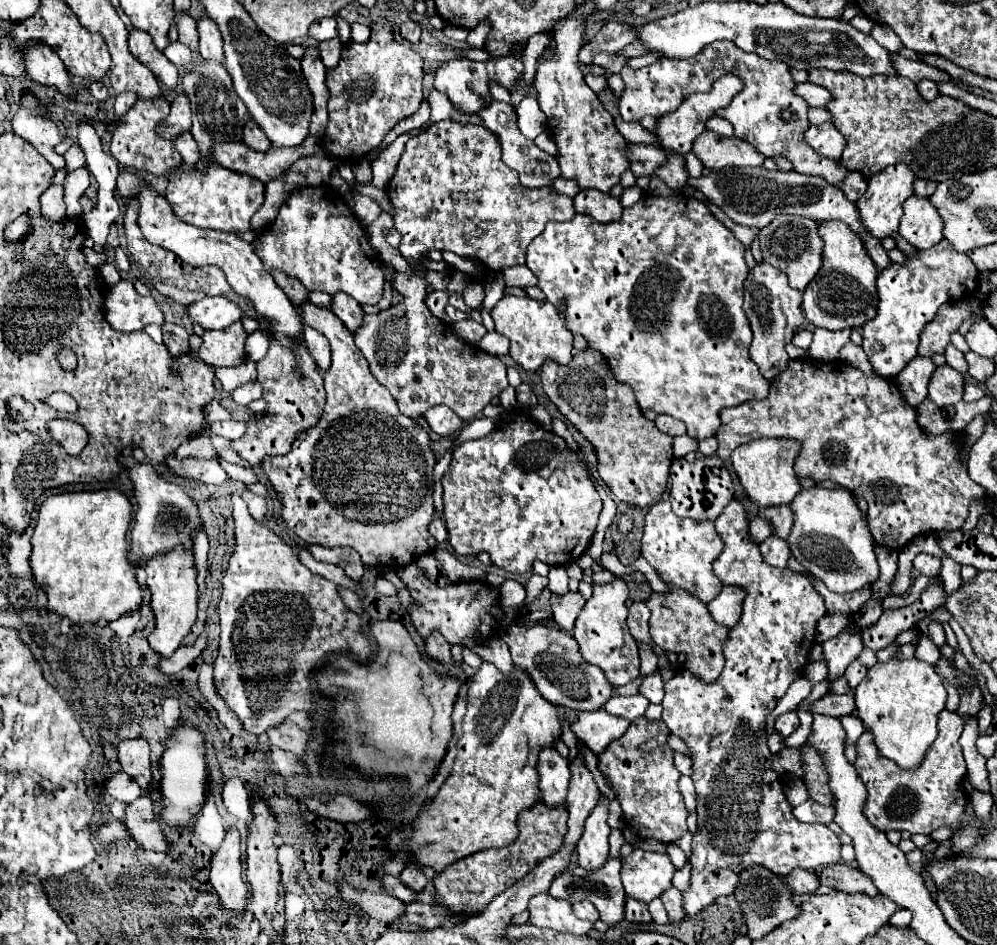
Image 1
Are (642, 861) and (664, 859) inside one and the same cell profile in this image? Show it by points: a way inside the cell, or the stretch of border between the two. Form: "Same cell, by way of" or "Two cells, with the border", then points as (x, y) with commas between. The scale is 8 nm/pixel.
Same cell, by way of (656, 873)

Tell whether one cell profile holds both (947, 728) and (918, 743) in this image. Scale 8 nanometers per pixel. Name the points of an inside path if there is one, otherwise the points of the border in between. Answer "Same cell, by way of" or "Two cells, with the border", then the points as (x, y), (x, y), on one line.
Two cells, with the border (880, 751), (880, 754), (896, 762), (898, 766), (910, 769), (920, 765), (928, 748), (938, 735), (938, 714), (945, 709)

